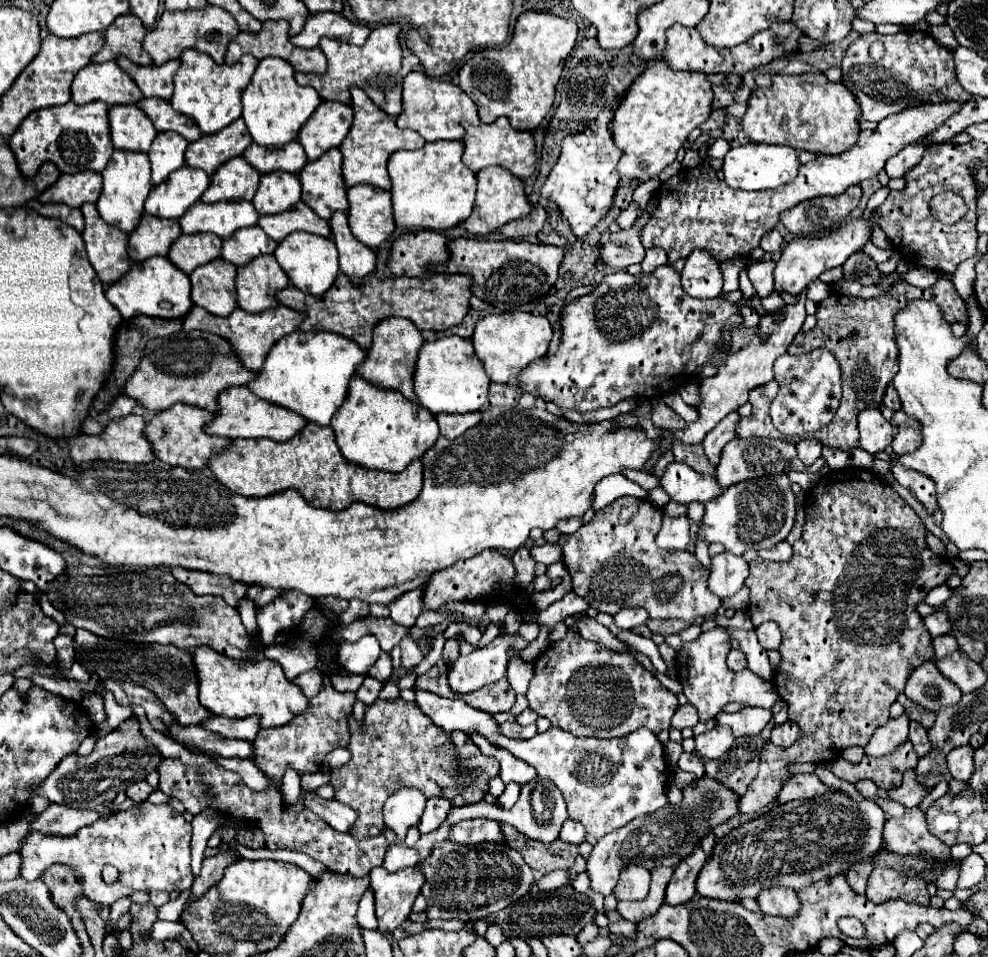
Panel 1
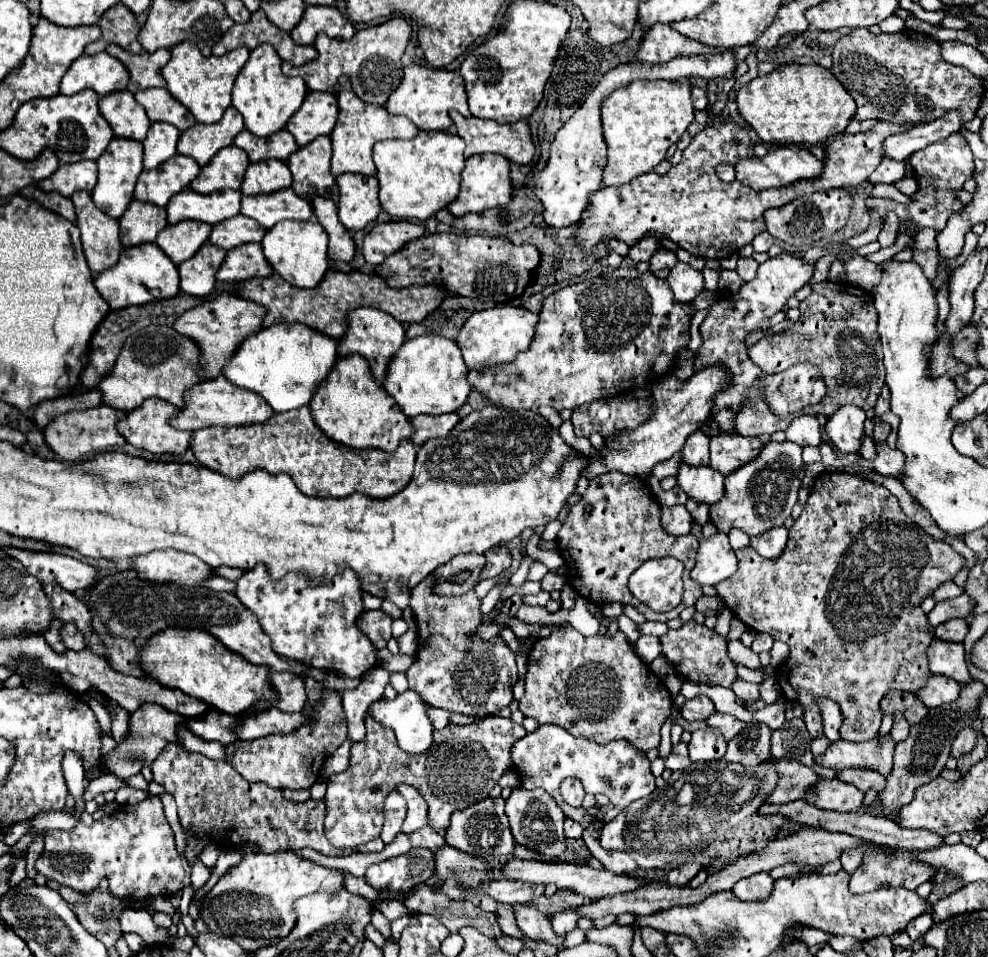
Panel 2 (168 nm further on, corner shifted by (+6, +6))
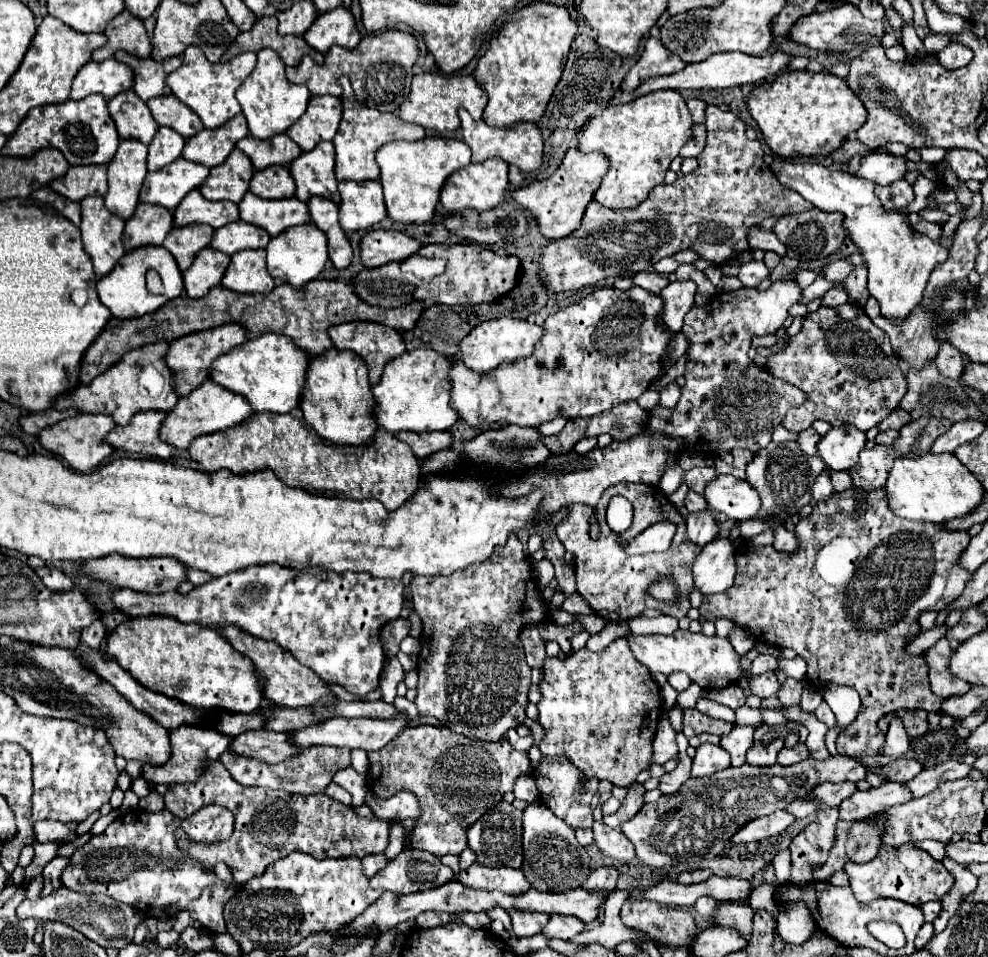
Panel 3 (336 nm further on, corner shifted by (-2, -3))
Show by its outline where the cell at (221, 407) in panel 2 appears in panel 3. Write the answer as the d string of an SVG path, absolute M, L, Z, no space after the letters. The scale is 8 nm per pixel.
M208 380L202 386L198 386L194 392L190 392L188 396L182 396L178 400L178 406L174 406L174 410L168 412L168 418L164 420L164 424L160 428L160 438L174 448L188 448L188 444L194 438L238 426L244 420L248 420L250 416L254 416L254 410L250 406L250 402L246 402L246 398Z

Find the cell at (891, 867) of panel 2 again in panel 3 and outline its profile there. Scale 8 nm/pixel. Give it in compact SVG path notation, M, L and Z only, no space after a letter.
M914 844L904 846L882 846L878 856L866 864L844 866L850 876L850 888L860 902L872 902L876 898L896 898L922 906L928 900L940 900L954 884L952 874L942 862L934 860L928 852L916 848Z

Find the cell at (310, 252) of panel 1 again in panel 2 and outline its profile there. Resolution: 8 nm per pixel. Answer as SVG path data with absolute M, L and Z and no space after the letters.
M280 221L274 225L274 229L268 229L262 239L262 249L266 261L272 265L272 269L290 281L294 287L310 289L322 281L322 275L328 271L328 237L326 231L316 221Z

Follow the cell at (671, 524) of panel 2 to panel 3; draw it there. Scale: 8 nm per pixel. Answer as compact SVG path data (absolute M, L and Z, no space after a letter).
M710 510L688 514L688 518L686 518L686 534L698 546L704 546L710 540L714 540L716 532L718 532L718 524L712 518Z

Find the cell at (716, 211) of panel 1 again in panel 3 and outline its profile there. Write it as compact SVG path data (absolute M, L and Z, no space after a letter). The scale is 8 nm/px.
M708 106L704 124L708 130L708 142L706 148L698 154L698 168L694 172L684 174L674 184L656 186L650 196L636 208L614 210L592 200L582 218L582 226L574 234L560 240L550 240L546 246L542 246L540 278L550 292L580 290L610 276L632 278L632 274L646 270L646 266L652 266L660 258L672 256L686 248L708 262L724 266L734 258L734 254L742 254L746 248L750 248L748 230L760 224L764 218L806 212L812 208L810 202L806 202L800 194L782 190L782 186L778 186L770 166L764 162L764 150L760 142L746 136L746 126L734 112L722 112L718 106Z

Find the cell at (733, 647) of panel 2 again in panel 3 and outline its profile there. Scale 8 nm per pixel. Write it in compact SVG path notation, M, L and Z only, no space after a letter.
M774 672L758 674L758 678L754 676L750 682L752 682L752 684L750 684L750 692L752 692L754 696L760 696L760 698L776 696L776 692L778 692L778 688L780 688Z

